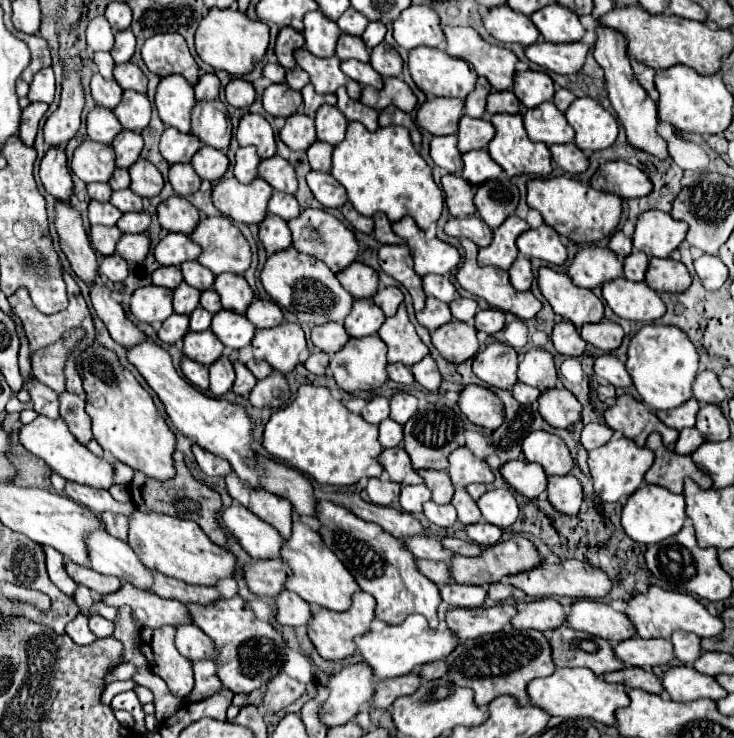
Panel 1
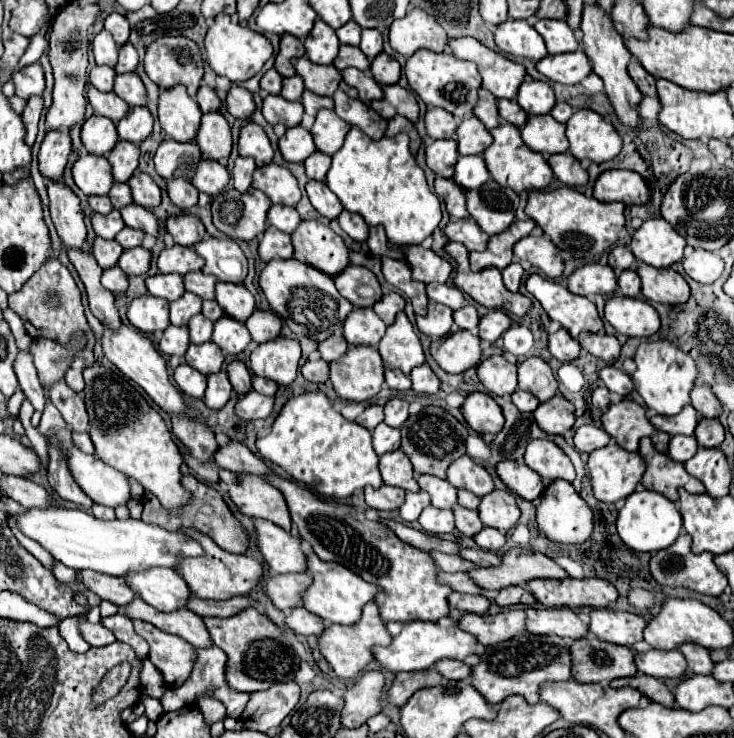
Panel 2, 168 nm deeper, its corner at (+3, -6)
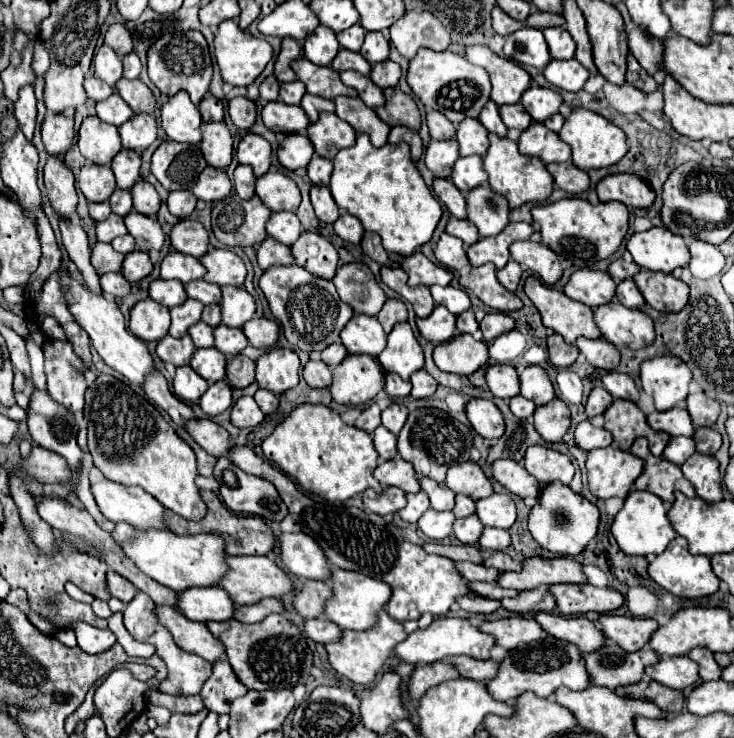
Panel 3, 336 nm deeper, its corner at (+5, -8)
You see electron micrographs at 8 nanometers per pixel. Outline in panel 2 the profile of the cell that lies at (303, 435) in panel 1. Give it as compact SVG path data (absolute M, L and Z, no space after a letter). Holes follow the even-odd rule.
M321 390L289 398L269 434L257 438L257 448L265 460L281 466L293 480L303 482L305 486L315 482L315 492L321 496L347 498L367 484L373 488L383 484L377 468L379 456L371 444L371 432L335 412Z

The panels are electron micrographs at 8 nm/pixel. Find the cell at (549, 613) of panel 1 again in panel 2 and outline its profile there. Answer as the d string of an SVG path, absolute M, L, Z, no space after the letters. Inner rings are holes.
M525 608L527 632L531 634L555 634L563 638L583 638L587 626L569 608Z

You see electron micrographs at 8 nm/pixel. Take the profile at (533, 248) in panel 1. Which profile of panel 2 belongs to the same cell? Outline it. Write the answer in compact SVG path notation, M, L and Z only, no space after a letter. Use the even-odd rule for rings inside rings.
M527 236L513 246L513 254L519 260L539 268L545 276L557 278L563 274L563 258L559 248L547 236Z

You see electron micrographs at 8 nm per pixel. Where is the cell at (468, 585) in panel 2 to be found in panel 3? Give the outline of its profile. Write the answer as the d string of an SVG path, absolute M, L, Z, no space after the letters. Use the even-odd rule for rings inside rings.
M469 582L469 588L471 588L473 592L477 592L479 596L493 598L493 600L513 598L513 596L517 596L517 594L519 594L517 590L507 590L507 588L501 588L501 586L499 586L499 584L495 584L495 582Z

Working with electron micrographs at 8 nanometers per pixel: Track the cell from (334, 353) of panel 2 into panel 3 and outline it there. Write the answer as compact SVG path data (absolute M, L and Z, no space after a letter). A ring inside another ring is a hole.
M331 344L329 348L325 348L321 352L321 360L329 366L329 368L335 368L339 362L343 362L343 358L347 356L347 350L343 348L343 344Z

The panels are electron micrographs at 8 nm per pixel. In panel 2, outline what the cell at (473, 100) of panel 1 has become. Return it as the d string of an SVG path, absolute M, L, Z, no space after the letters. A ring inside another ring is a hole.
M481 88L481 90L479 90L479 100L477 100L477 104L475 104L473 114L475 114L483 124L485 124L485 128L487 128L487 130L495 128L495 126L499 124L497 98L495 98L489 90Z

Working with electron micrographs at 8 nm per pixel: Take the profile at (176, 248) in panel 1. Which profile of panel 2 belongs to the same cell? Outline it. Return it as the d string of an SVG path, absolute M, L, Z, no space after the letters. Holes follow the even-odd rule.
M175 244L171 248L161 250L157 266L163 274L169 274L169 272L187 274L187 272L193 272L193 270L201 270L203 258L199 258L199 254L193 248L185 248L185 246Z

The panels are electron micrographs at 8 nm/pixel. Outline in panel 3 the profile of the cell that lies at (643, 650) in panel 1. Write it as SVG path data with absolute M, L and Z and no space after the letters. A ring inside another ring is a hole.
M673 656L673 658L661 658L657 664L649 666L645 674L667 688L685 690L685 688L693 688L699 682L697 670L699 668L691 658Z

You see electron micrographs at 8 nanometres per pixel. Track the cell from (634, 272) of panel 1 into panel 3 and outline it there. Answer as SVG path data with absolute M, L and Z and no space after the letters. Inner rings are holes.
M629 278L629 280L623 280L619 286L617 286L617 300L623 304L623 306L629 306L629 308L641 308L645 304L639 288L635 286L635 282Z

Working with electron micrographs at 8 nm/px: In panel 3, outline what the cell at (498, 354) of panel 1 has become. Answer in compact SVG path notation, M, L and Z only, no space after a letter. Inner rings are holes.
M507 364L489 366L485 378L487 378L489 390L497 398L509 400L509 398L519 394L519 376L517 376L517 370L513 366L507 366Z

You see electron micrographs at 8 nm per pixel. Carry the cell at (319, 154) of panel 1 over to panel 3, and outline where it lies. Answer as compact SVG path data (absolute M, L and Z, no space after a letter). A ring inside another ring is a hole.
M313 156L311 164L307 166L307 174L311 178L313 184L323 184L327 186L329 184L329 178L331 178L331 172L333 172L333 162L327 160L327 158L321 158L321 156Z

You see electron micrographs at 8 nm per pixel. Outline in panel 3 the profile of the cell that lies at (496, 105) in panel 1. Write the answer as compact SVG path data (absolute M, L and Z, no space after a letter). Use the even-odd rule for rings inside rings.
M521 104L515 106L501 106L499 108L501 118L505 122L507 128L517 128L517 130L525 130L531 124L531 116L525 112L525 108Z

